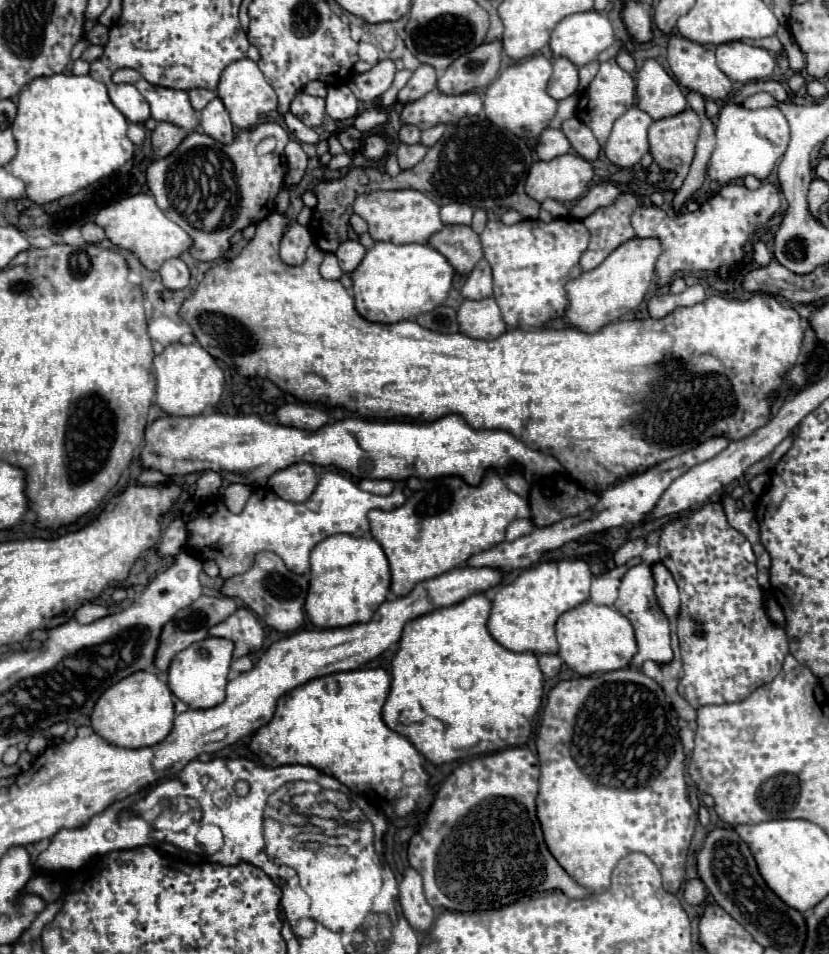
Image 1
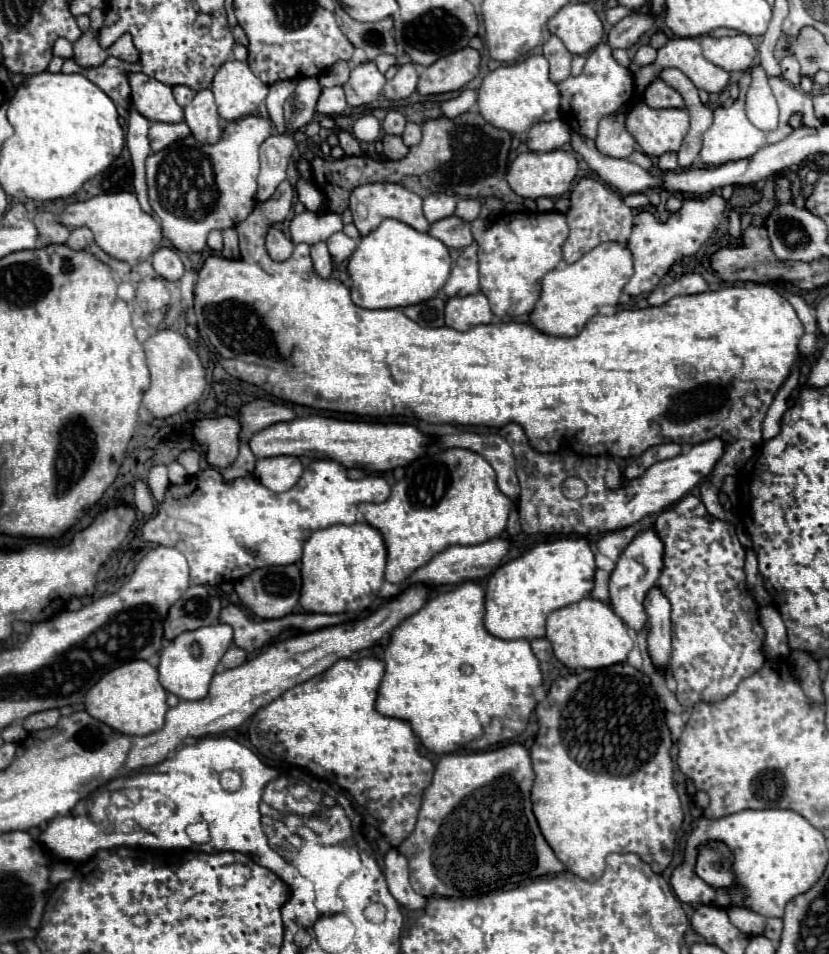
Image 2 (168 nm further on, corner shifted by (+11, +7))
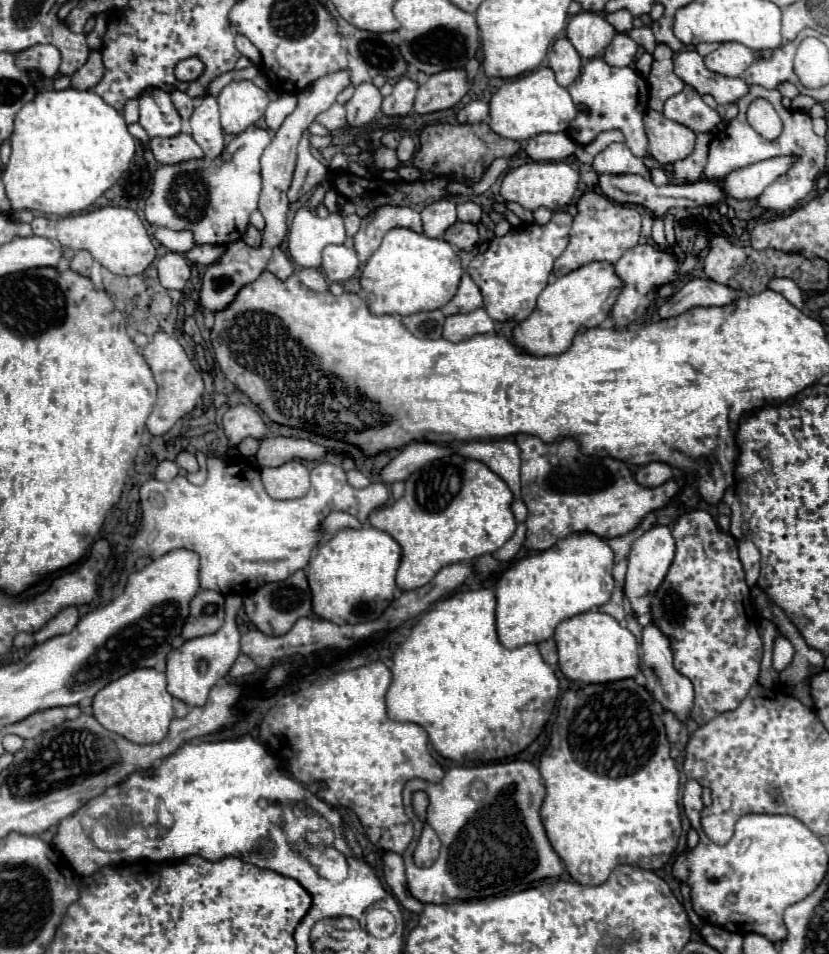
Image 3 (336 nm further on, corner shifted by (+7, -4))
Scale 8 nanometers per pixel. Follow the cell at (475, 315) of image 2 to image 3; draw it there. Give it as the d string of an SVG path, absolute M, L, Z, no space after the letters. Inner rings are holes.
M478 308L468 314L448 316L444 322L442 336L450 342L462 342L476 334L488 334L488 332L494 332L494 322L484 308Z

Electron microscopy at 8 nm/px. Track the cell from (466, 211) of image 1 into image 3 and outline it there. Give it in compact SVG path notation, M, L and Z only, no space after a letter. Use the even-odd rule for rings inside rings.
M440 200L422 210L424 234L430 238L442 238L442 234L456 222L456 204L450 200Z

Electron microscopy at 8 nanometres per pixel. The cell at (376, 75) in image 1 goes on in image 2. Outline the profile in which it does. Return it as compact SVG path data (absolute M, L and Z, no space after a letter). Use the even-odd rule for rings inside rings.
M372 61L354 67L348 83L344 85L348 105L360 107L372 103L380 95L384 83L386 83L384 75L378 71L378 67Z

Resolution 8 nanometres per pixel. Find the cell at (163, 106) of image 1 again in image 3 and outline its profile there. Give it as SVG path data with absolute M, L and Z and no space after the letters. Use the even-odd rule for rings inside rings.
M148 88L140 95L140 126L154 138L170 138L180 134L182 118L178 116L170 93L160 88Z

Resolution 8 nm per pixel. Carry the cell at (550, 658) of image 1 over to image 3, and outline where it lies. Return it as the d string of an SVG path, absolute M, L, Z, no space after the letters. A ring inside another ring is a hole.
M544 640L538 644L538 648L540 648L540 654L546 660L546 664L550 664L550 666L558 664L558 652L556 652L554 640Z

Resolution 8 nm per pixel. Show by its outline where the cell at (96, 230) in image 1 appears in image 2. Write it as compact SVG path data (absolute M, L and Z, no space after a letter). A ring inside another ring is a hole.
M80 227L80 229L72 229L72 231L70 231L70 237L68 237L68 243L66 243L66 245L68 245L70 249L82 251L82 249L86 249L92 241L94 241L92 231L86 229L86 227Z

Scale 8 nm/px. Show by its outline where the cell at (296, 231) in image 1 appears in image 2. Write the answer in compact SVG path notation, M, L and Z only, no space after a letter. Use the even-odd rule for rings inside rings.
M270 227L266 235L266 249L274 261L286 261L294 251L294 243L280 229Z

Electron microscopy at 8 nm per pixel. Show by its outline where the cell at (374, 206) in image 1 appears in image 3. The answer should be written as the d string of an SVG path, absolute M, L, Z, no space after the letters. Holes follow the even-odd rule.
M380 206L374 212L370 212L366 218L362 218L362 226L358 234L354 236L354 250L358 252L358 258L364 262L372 256L372 252L380 246L382 236L392 228L410 228L418 234L422 234L422 220L420 214L412 208L400 208L400 206Z

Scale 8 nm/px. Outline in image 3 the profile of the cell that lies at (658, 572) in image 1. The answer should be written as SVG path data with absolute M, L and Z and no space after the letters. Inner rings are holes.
M650 622L646 628L644 628L644 634L642 634L642 660L644 660L644 676L646 676L646 688L648 692L670 712L676 714L678 720L686 720L686 716L690 714L692 710L692 700L694 700L694 692L692 692L692 684L686 676L682 676L674 666L672 666L672 660L674 660L674 654L672 654L672 648L670 648L670 638L654 624Z

